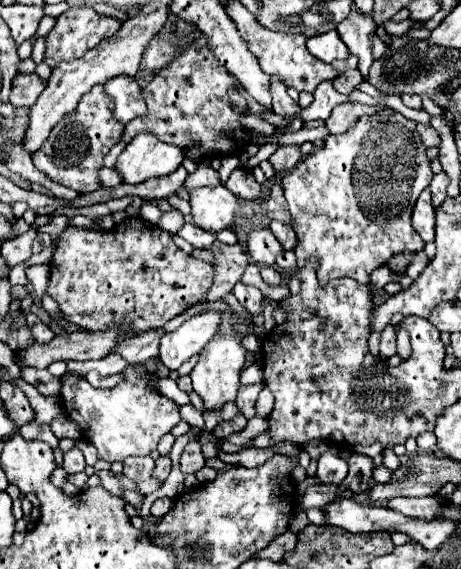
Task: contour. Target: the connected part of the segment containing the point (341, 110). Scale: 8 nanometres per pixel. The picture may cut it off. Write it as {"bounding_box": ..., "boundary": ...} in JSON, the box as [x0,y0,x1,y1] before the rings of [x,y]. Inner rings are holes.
{"bounding_box":[326,101,386,133],"boundary":[[[352,101],[342,103],[342,105],[334,107],[332,115],[326,119],[326,127],[330,129],[330,133],[344,133],[348,127],[352,127],[352,125],[358,121],[358,117],[362,117],[362,115],[370,115],[370,113],[376,113],[376,111],[380,111],[380,107],[386,109],[384,105],[368,107],[368,105],[352,103]]]}

